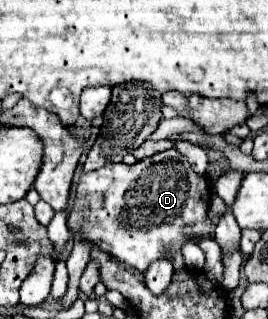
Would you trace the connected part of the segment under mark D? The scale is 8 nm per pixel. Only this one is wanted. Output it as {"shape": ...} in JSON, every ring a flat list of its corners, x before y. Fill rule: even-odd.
{"shape":[[166,149,152,157,140,159,134,165,108,163,96,171,84,171,76,187,74,207,68,215,68,229,84,235,92,245,104,249,104,253,112,255,120,263,144,273,154,261,170,259,170,255,180,251,186,241,208,237,212,233,212,221,208,219,210,195,210,181,204,175,194,173,188,159,176,149],[84,217,88,219,86,225,82,225],[186,227,190,227,190,235,184,235]]}

